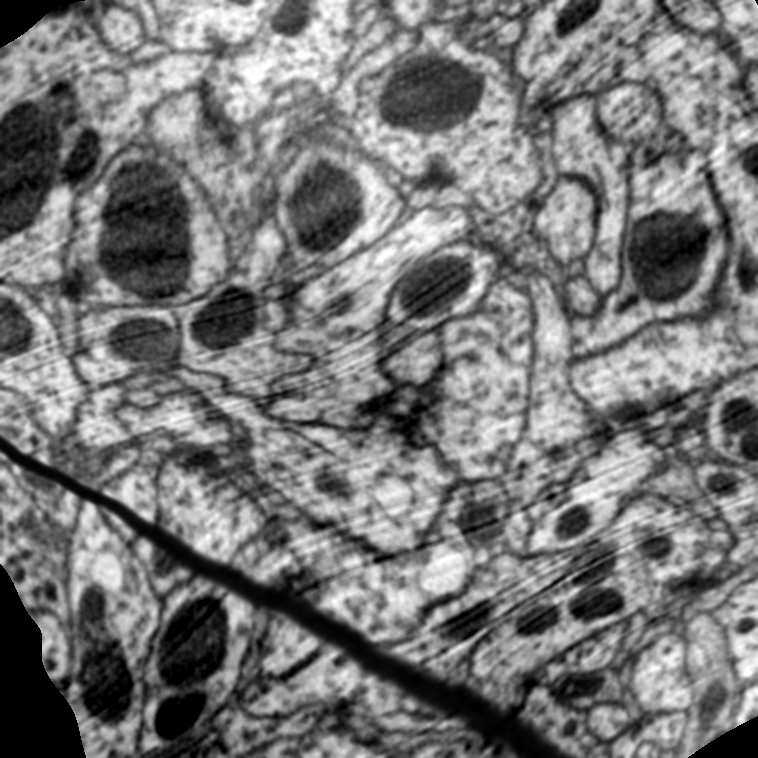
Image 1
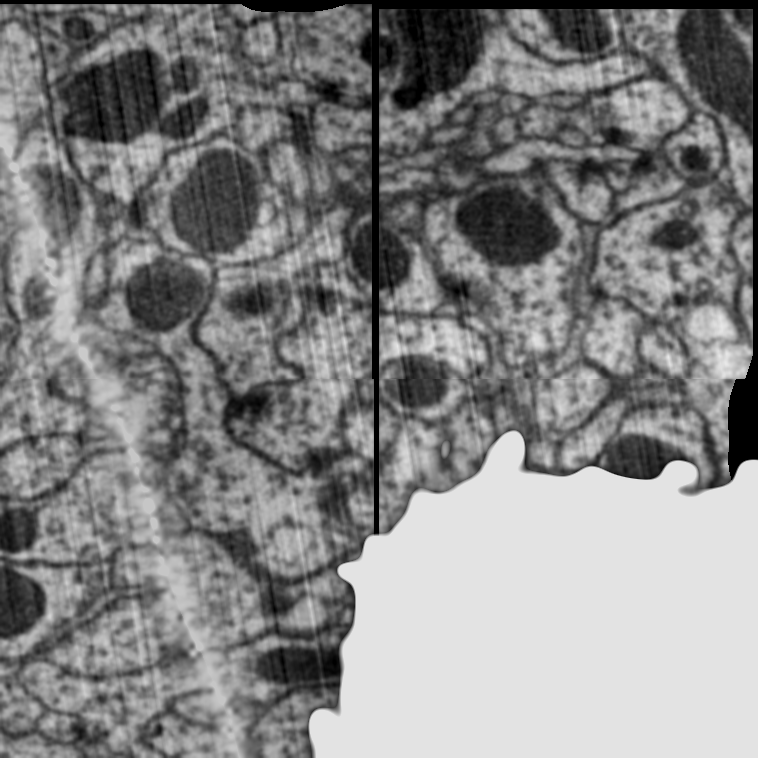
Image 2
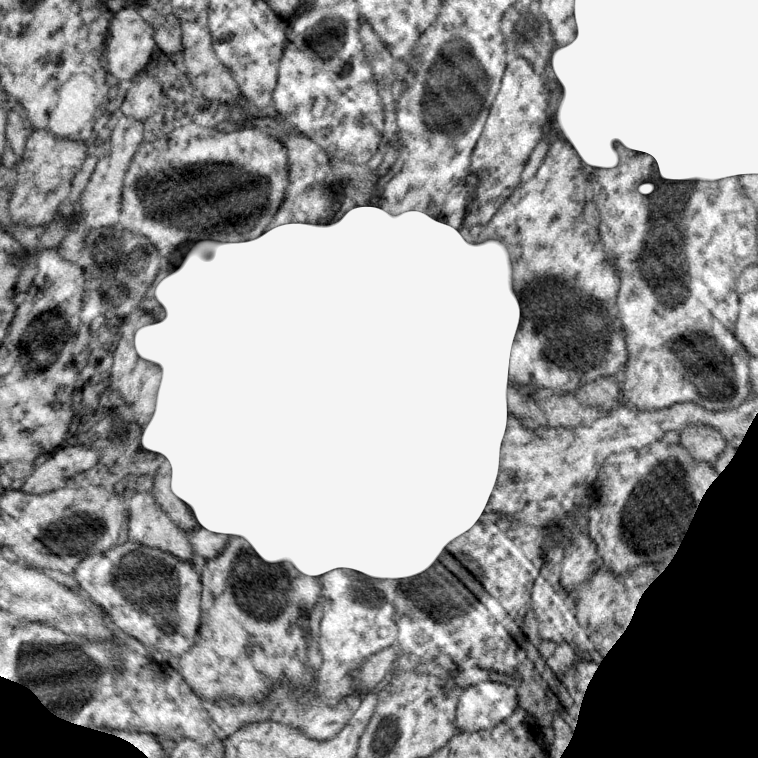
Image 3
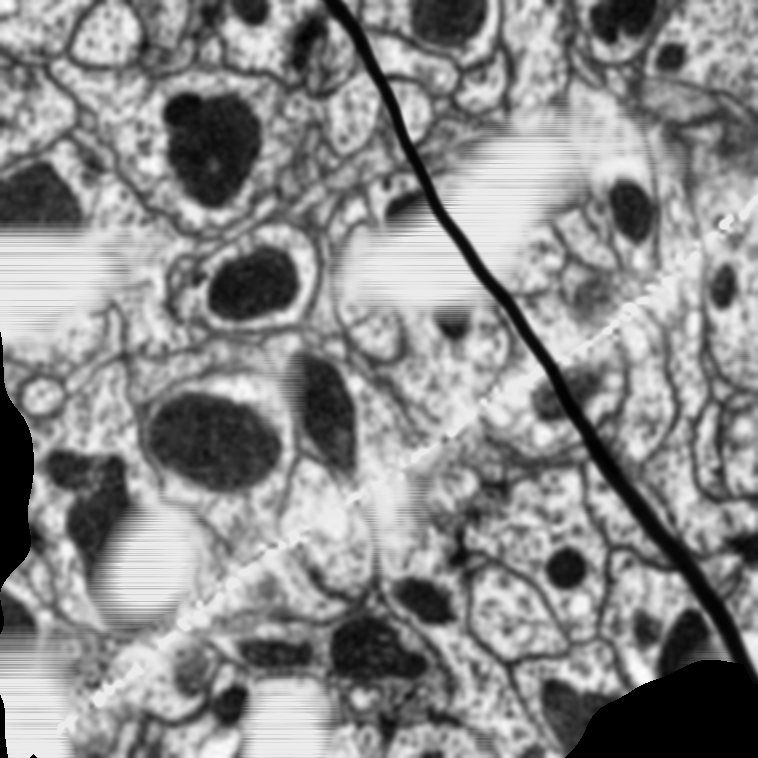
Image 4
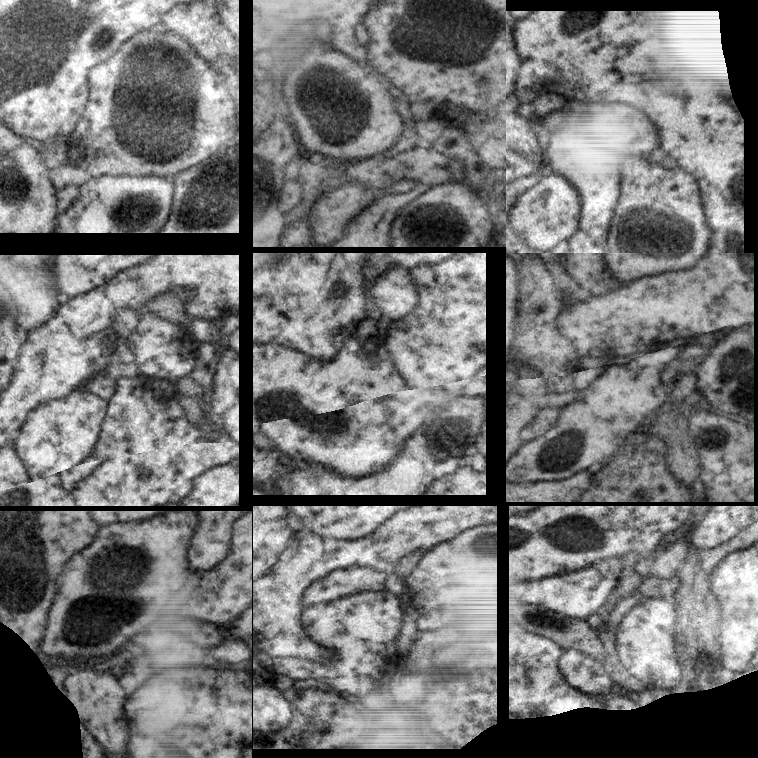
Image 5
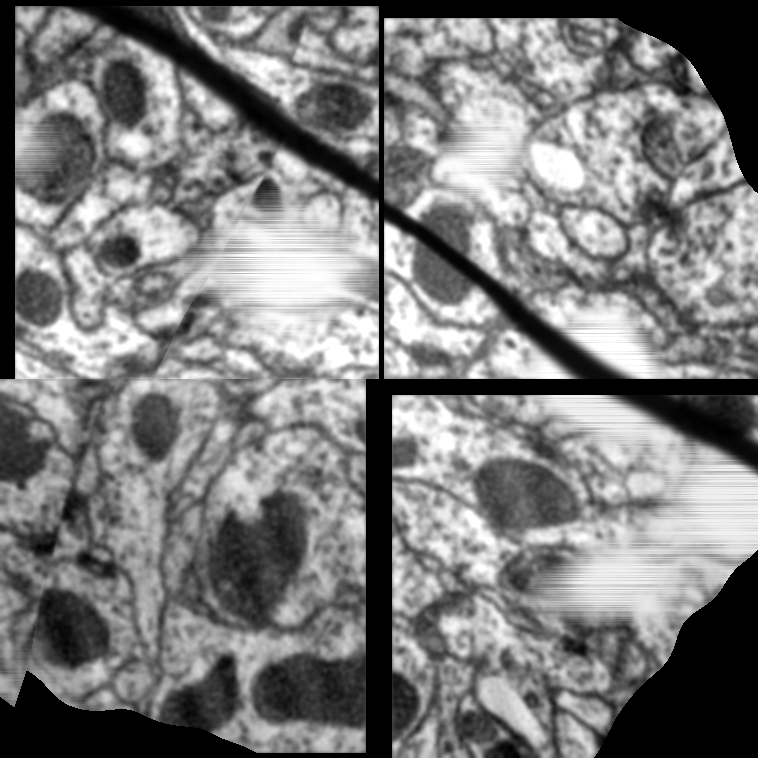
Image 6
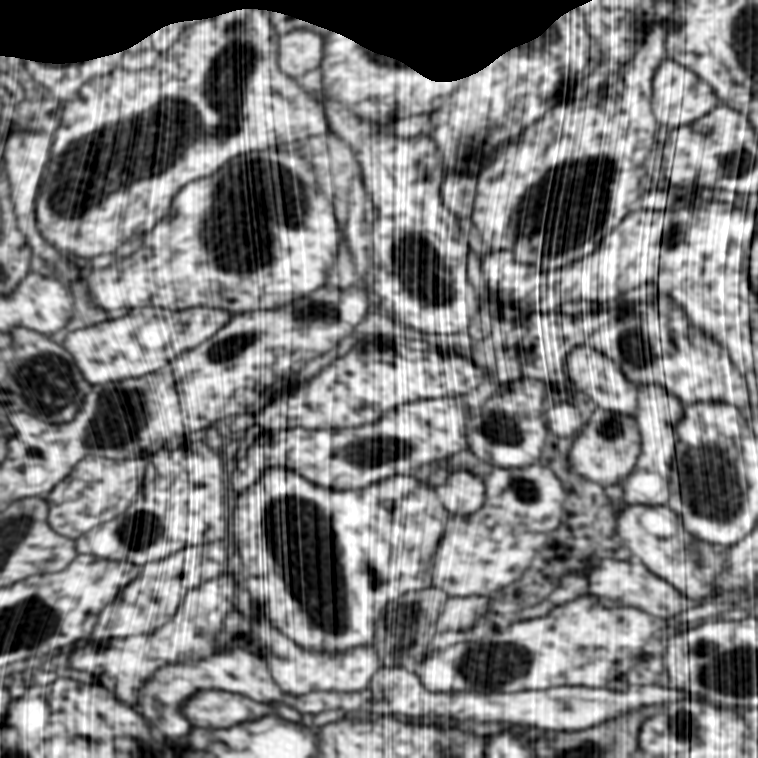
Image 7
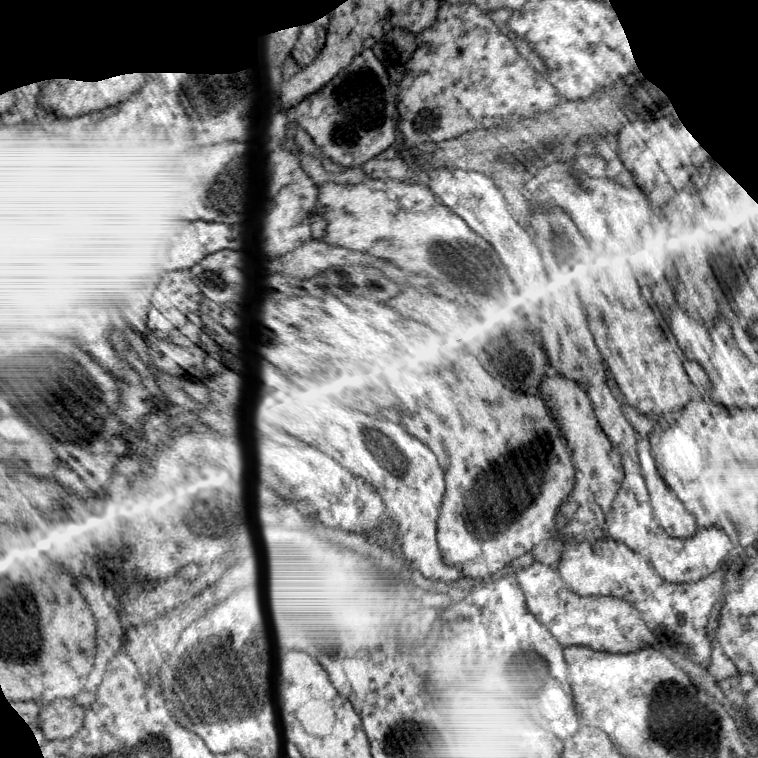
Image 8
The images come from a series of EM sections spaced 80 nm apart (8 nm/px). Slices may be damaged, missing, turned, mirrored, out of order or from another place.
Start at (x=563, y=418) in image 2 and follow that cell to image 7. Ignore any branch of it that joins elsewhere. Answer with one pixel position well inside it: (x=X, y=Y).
(x=606, y=450)

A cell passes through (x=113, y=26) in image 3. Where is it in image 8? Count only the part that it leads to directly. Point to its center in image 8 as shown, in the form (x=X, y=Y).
(x=669, y=510)

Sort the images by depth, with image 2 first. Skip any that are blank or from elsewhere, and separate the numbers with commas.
2, 1, 5, 4, 8, 7, 6, 3

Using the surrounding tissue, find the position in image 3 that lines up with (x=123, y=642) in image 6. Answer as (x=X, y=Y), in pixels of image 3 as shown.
(x=661, y=451)

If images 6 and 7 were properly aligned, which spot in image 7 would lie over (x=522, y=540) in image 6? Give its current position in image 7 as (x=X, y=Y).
(x=91, y=391)

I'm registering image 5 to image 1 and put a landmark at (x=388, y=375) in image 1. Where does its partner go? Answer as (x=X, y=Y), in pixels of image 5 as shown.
(x=360, y=296)

